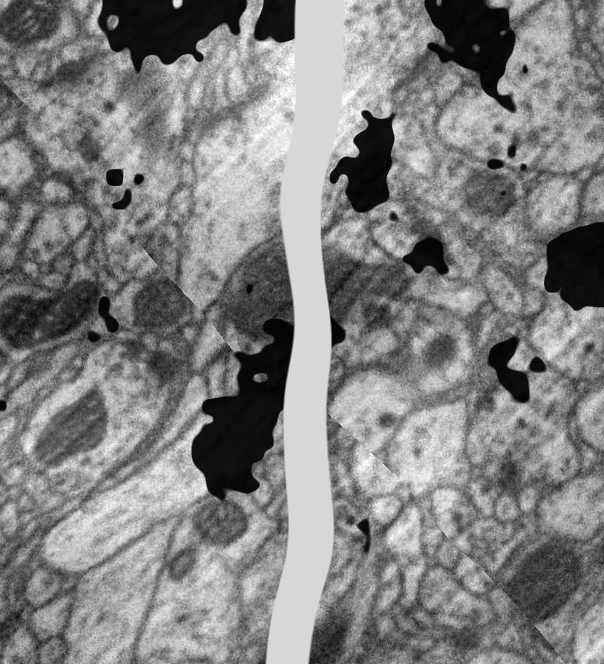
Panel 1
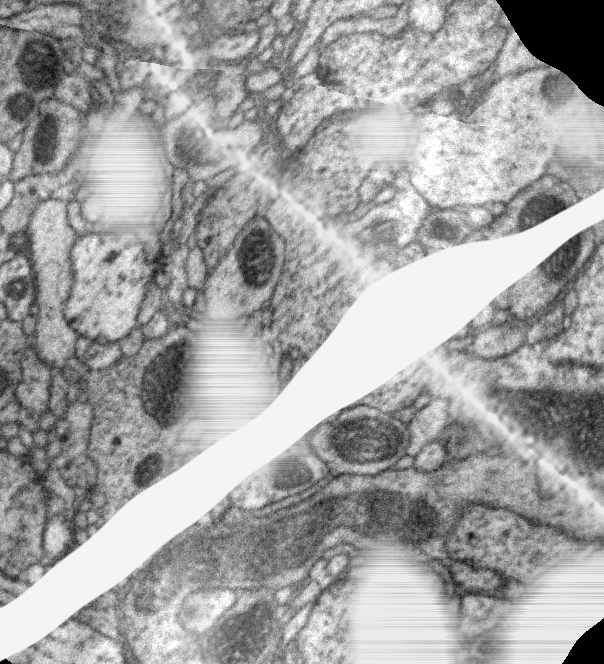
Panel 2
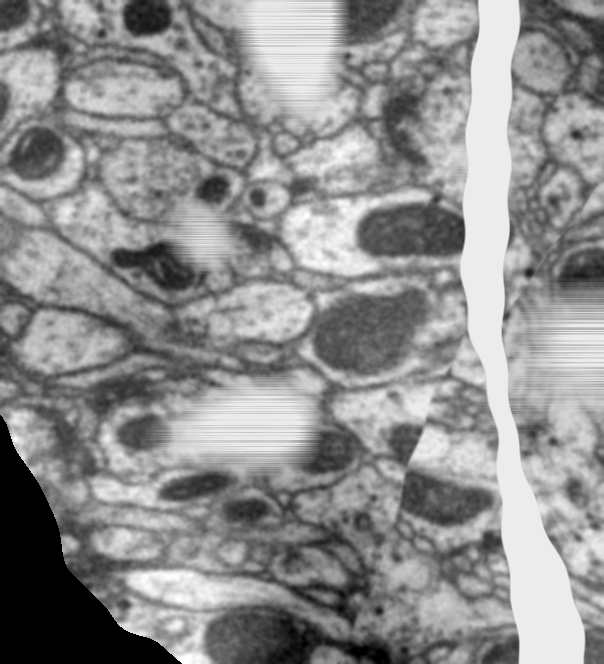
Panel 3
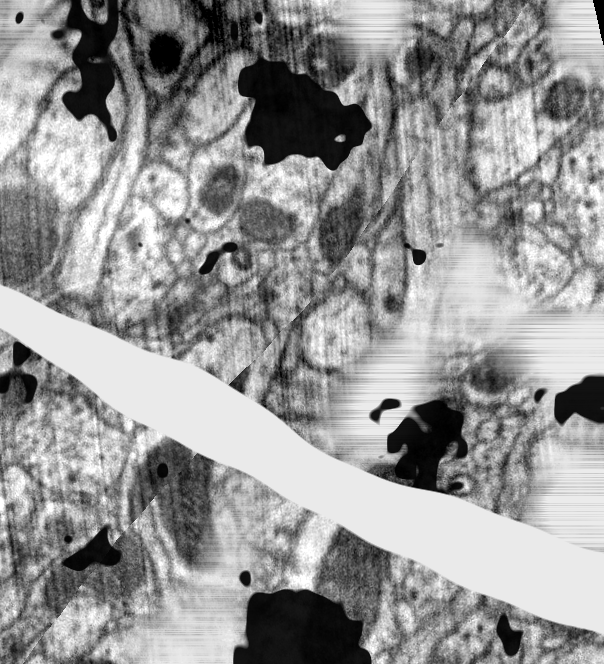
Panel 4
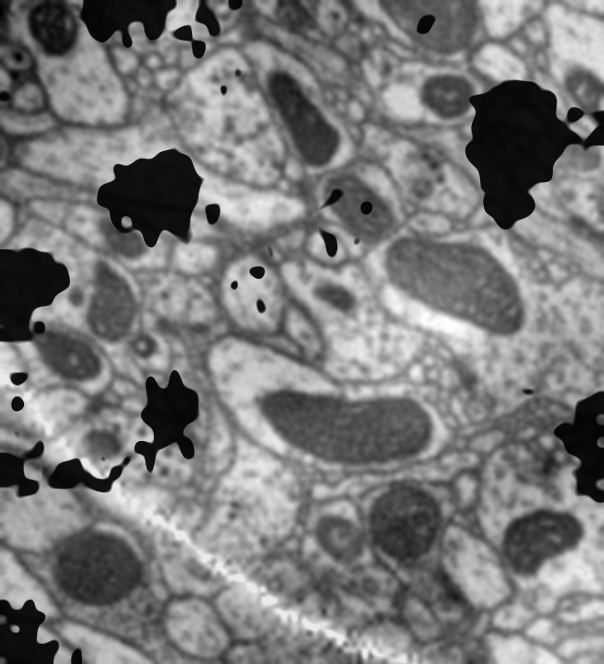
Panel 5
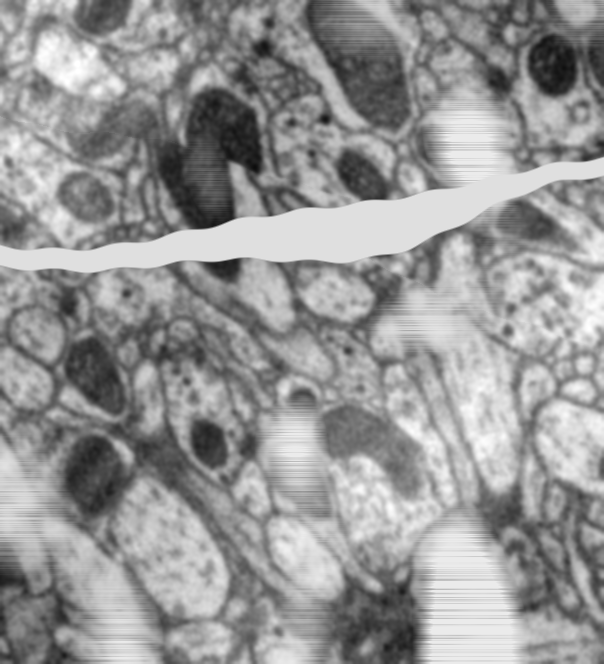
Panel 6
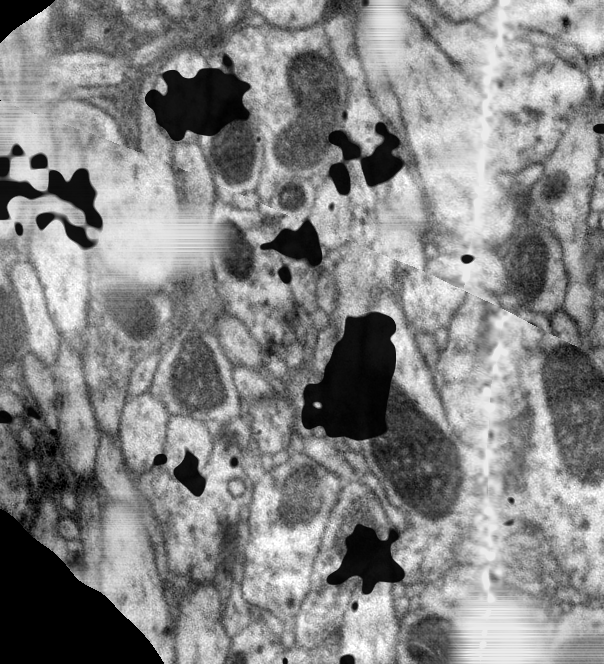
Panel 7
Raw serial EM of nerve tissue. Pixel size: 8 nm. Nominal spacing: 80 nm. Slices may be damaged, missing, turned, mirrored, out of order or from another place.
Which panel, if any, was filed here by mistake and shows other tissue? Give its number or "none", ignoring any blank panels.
2

